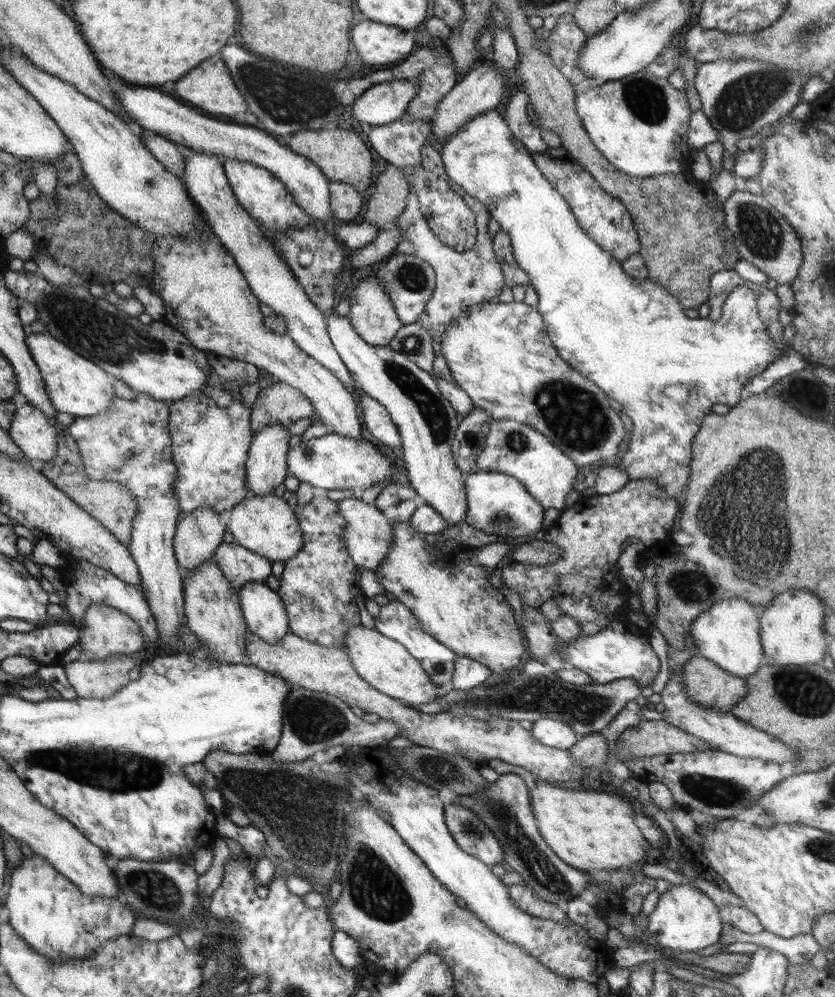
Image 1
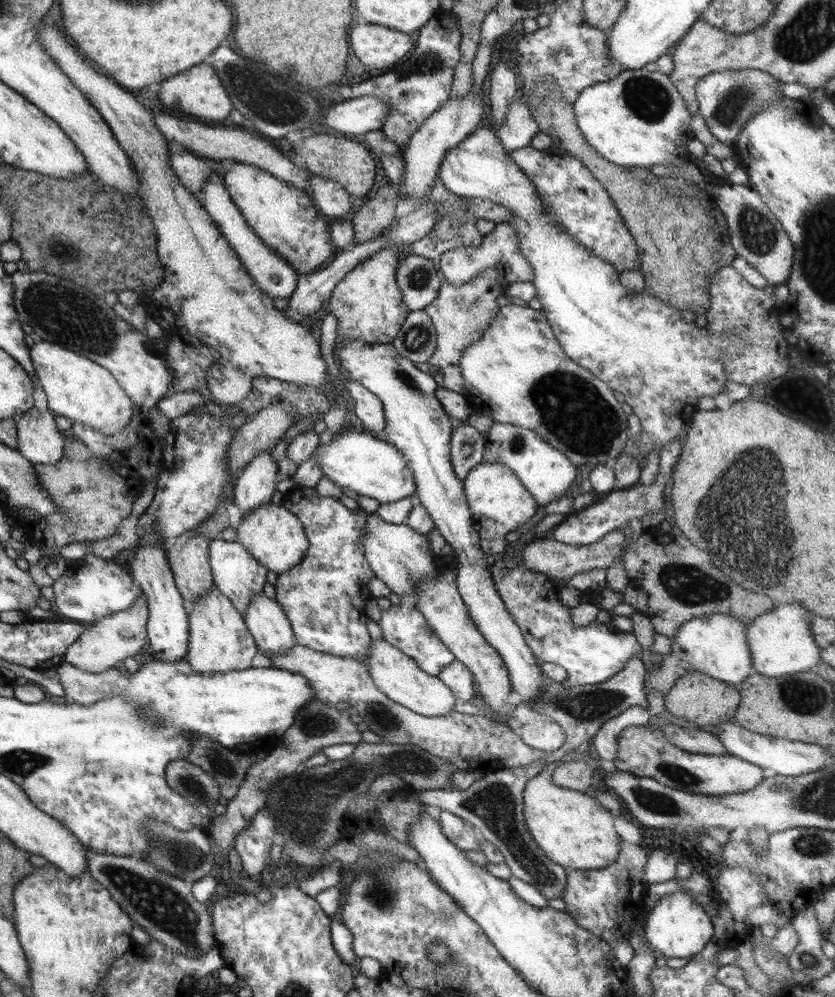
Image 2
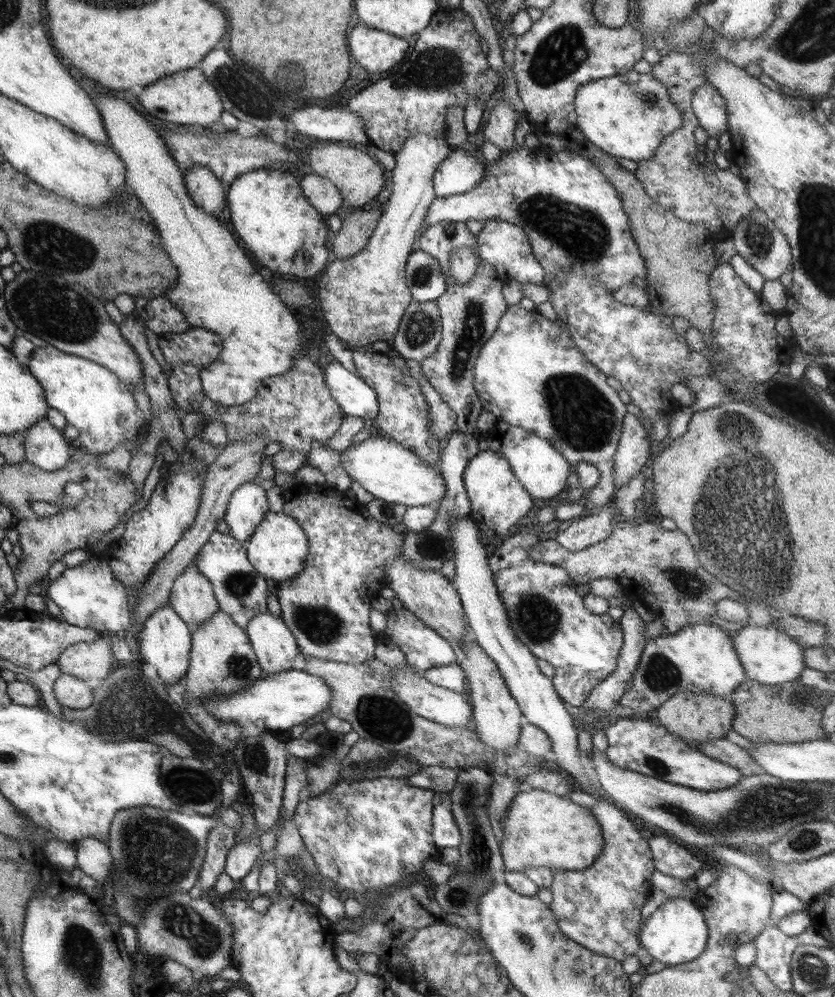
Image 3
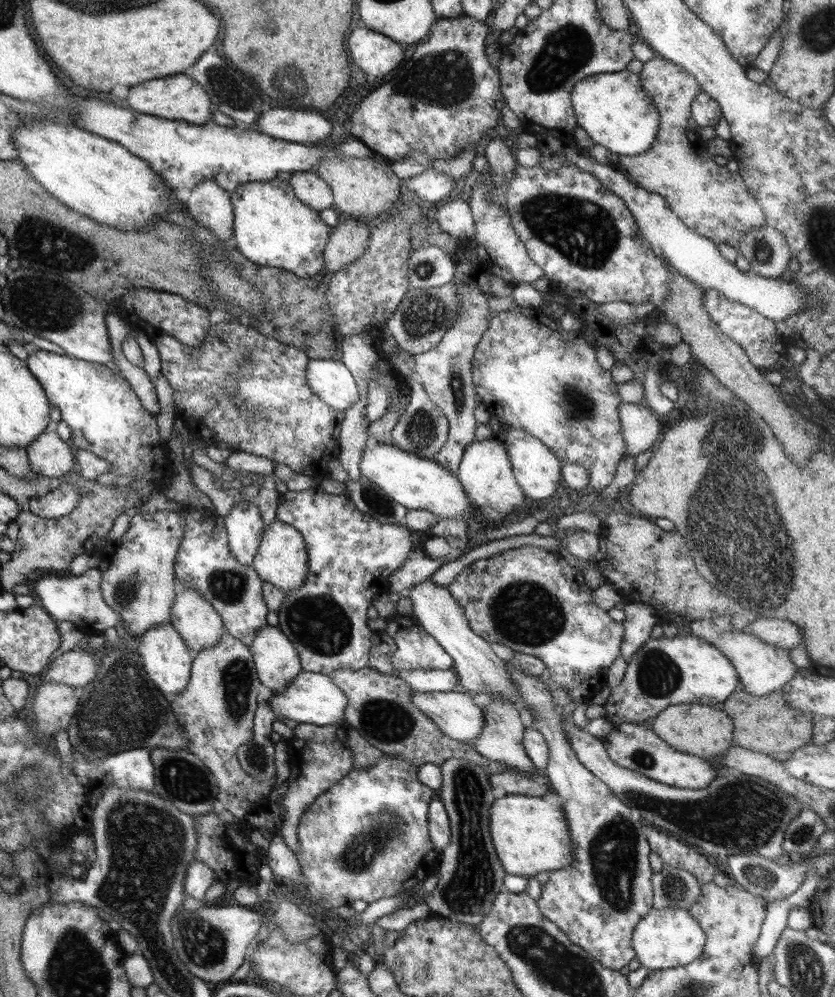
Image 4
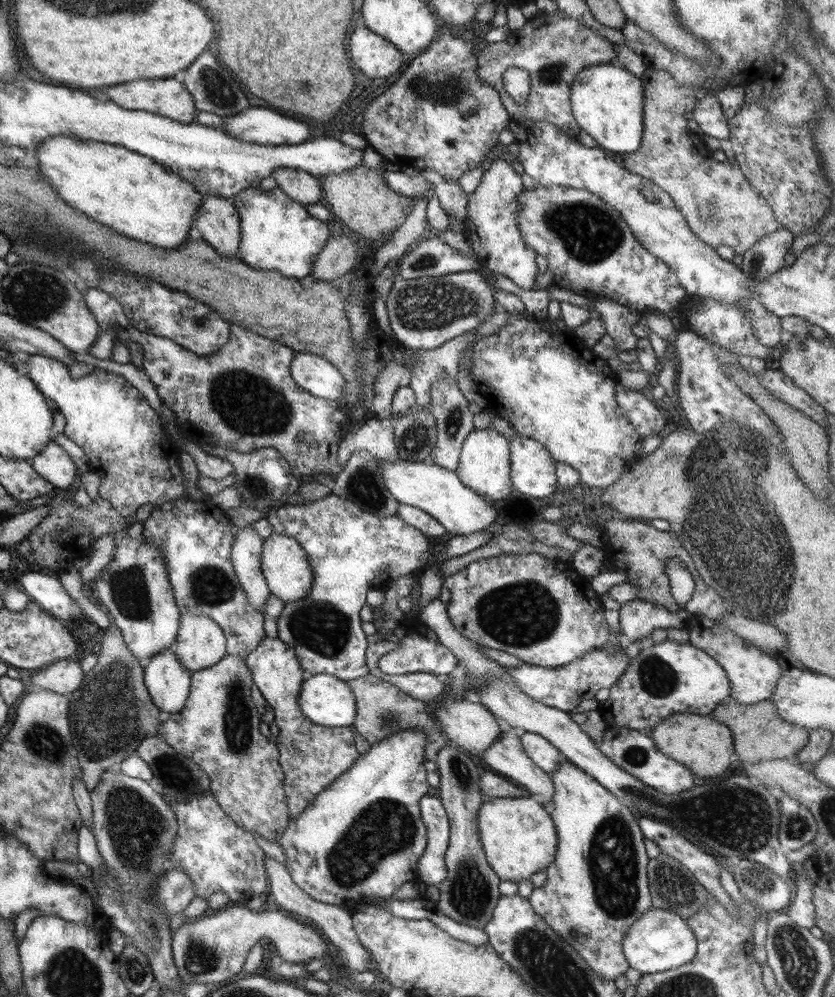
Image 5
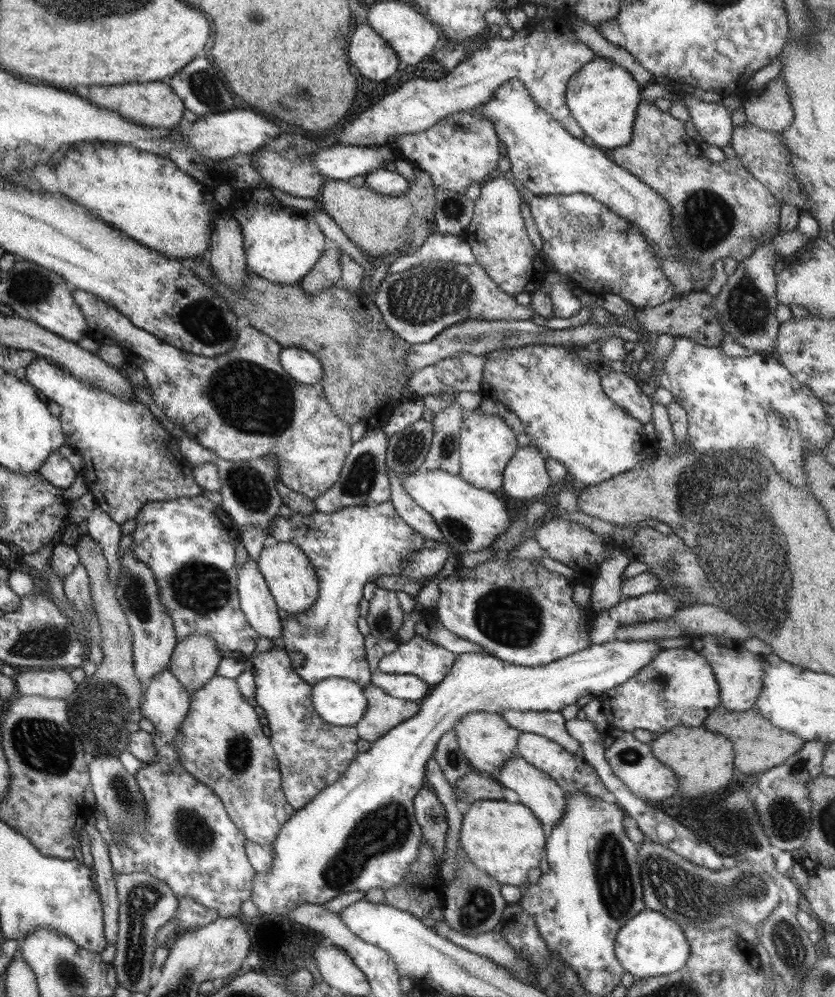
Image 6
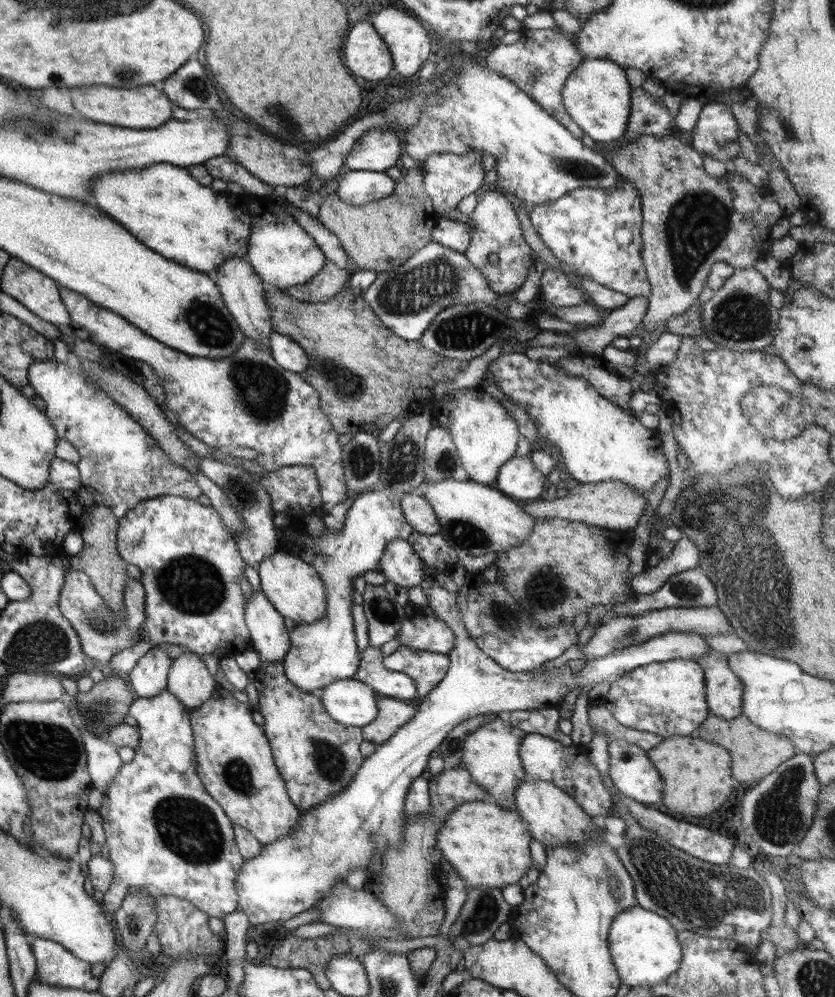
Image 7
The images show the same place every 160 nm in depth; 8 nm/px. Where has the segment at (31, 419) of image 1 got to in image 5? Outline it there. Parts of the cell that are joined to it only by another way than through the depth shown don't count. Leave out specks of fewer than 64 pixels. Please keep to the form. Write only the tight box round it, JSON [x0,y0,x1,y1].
[30,440,76,489]

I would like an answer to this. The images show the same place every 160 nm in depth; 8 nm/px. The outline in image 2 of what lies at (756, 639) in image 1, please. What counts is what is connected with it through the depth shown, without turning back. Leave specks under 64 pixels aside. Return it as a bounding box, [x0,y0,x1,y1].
[645,613,755,695]

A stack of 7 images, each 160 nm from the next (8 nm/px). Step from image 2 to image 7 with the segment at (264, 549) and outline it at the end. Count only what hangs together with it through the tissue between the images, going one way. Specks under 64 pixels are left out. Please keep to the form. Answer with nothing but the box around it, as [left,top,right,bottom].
[257,547,327,625]

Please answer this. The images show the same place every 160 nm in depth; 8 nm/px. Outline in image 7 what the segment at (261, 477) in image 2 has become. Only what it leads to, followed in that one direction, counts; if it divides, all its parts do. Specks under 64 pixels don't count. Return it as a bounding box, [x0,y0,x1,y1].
[245,590,290,662]

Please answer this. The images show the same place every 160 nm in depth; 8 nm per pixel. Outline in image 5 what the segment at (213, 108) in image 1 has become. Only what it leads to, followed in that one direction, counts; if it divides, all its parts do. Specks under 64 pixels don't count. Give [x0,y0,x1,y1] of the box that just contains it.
[104,77,199,124]

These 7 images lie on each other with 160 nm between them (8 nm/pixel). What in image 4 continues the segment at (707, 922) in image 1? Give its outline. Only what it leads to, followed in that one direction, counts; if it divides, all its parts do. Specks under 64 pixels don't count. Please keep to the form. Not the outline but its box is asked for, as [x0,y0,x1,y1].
[631,908,707,971]

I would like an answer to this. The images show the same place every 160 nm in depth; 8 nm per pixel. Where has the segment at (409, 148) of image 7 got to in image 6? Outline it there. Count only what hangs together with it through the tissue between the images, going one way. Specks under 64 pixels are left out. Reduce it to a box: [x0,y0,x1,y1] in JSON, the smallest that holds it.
[479,78,683,257]

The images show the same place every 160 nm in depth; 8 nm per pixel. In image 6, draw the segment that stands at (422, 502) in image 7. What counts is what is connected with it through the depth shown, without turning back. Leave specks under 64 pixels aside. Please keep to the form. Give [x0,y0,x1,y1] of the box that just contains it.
[386,468,445,542]

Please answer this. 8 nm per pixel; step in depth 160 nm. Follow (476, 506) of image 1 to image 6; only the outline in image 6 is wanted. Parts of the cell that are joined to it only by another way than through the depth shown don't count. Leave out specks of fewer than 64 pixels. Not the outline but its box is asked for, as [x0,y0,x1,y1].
[459,409,518,492]

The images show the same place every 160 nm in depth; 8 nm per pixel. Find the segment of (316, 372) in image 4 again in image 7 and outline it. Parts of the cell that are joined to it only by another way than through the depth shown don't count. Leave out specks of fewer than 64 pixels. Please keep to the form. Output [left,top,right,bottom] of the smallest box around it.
[269,331,308,374]

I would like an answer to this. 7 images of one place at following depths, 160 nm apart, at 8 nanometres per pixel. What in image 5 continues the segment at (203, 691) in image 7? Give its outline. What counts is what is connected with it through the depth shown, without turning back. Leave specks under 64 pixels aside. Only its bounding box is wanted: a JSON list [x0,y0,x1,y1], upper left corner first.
[176,609,227,673]

